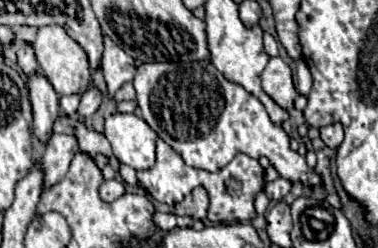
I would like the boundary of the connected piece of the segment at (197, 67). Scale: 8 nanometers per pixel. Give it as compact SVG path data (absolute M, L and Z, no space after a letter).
M188 61L188 63L142 63L136 69L134 77L134 89L138 93L138 107L142 111L144 121L158 133L160 139L164 139L174 151L182 155L182 159L190 167L206 169L206 171L218 171L224 167L236 153L246 153L252 159L268 157L270 163L276 167L276 171L292 181L300 183L306 189L318 189L322 187L322 175L308 167L306 157L290 149L290 137L286 131L278 125L274 125L264 109L264 105L250 93L246 93L240 85L234 85L214 69L210 61Z

